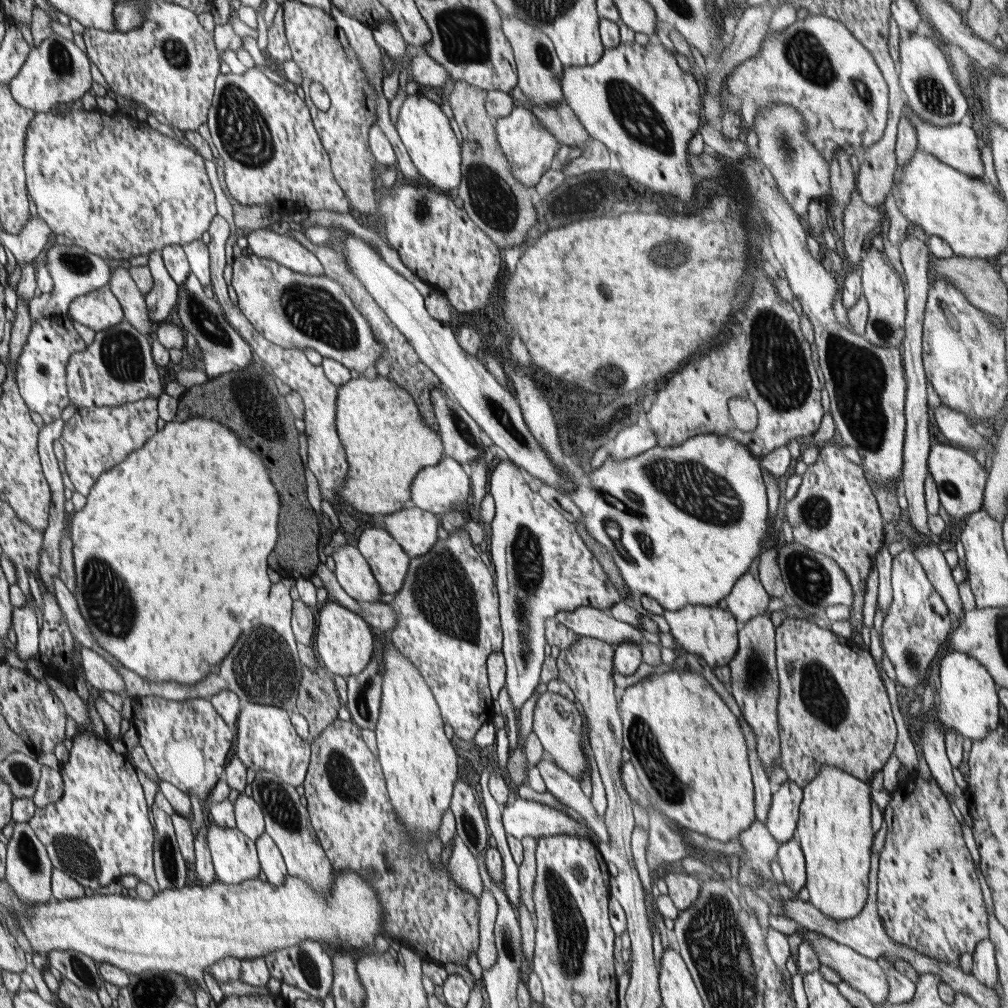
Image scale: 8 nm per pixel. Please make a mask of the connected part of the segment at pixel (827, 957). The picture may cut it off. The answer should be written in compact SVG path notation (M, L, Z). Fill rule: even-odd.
M801 926L801 930L803 930L801 942L807 942L807 944L813 948L813 952L815 952L817 960L821 962L821 966L831 968L831 970L841 978L841 982L845 982L845 984L849 984L853 990L865 994L869 1002L883 1002L883 1000L887 998L887 976L885 976L885 972L881 970L879 960L865 958L863 954L855 952L853 948L849 948L849 946L845 946L845 944L841 944L841 942L835 942L835 940L831 940L829 936L825 936L825 934L817 932L817 930L809 930L809 928L803 928L803 926Z

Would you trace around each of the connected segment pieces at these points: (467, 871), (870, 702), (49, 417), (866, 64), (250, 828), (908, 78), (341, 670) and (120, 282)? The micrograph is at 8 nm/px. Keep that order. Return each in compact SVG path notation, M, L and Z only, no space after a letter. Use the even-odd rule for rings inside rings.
M453 838L453 850L449 856L449 874L451 880L465 892L473 894L473 898L479 900L479 896L483 894L483 884L481 878L477 874L477 866L475 866L475 854L469 852L469 848L461 842L461 838Z
M803 616L783 618L775 624L775 666L777 666L777 724L779 724L779 768L797 788L805 788L823 766L837 768L861 782L881 772L895 750L895 724L881 676L873 666L867 646L855 646L851 638L835 636Z
M59 314L59 316L49 316L49 318L35 318L31 322L31 330L25 338L23 352L19 354L15 366L15 380L19 386L19 394L27 408L43 418L43 424L49 424L53 420L59 420L63 410L69 406L67 404L67 388L65 388L65 364L67 358L83 350L83 340L77 336L77 332L71 326L69 316Z
M805 16L783 32L773 34L773 38L763 40L759 54L739 64L725 78L723 90L743 100L739 116L749 150L757 148L757 136L751 132L753 118L761 106L773 102L787 102L803 116L807 140L827 162L831 162L831 154L839 146L847 154L859 154L859 150L883 136L887 122L889 88L881 70L875 66L869 50L841 22L827 16Z
M241 792L233 808L235 808L237 830L241 830L247 838L257 840L265 832L265 824L263 824L263 814L259 806L253 802L253 798L249 796L249 792Z
M903 34L899 40L899 86L907 98L907 108L913 110L917 118L931 126L953 126L959 124L959 120L969 112L965 96L961 88L957 86L951 66L943 58L945 54L937 46L933 38Z
M329 600L321 610L317 610L317 626L315 626L315 652L319 662L325 666L327 672L335 674L335 676L359 676L359 672L367 666L367 662L371 660L371 652L373 652L373 634L367 626L367 622L339 606L337 602Z
M109 266L109 280L107 280L109 292L119 300L119 304L123 304L123 312L125 312L125 320L127 324L131 324L137 332L143 334L151 334L149 332L149 312L145 310L143 304L143 294L139 294L139 288L135 288L135 280L131 280L131 272L125 268L111 268Z

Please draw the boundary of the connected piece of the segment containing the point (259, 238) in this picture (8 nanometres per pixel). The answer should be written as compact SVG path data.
M261 228L245 232L245 238L247 250L257 258L267 258L271 262L283 264L285 268L291 268L291 272L307 276L325 274L319 258L289 234L275 234L269 228Z

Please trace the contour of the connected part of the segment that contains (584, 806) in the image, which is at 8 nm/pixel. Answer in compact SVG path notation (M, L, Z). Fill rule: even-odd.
M547 754L541 756L539 762L535 762L535 768L545 784L545 790L561 804L569 806L569 810L577 812L577 816L593 830L597 844L609 844L609 832L605 826L605 818L597 816L593 810L589 796L585 796L579 788L579 782L575 782L571 776L567 776L563 770L559 770Z

